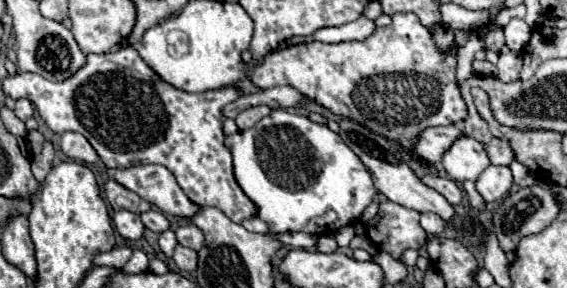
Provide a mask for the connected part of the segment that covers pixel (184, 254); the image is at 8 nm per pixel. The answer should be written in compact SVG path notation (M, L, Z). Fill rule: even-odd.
M177 246L173 252L173 260L179 270L183 272L193 272L197 268L197 252L185 246Z

